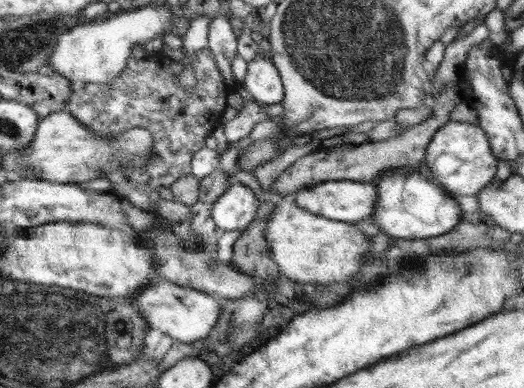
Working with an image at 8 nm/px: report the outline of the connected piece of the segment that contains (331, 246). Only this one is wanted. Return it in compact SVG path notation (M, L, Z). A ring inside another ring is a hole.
M246 136L237 142L232 142L220 155L219 163L223 171L231 179L249 186L257 200L262 203L274 203L275 208L266 222L264 237L269 245L269 256L279 267L281 277L298 283L317 283L321 285L331 282L349 282L357 276L365 253L370 252L370 236L359 231L351 223L334 221L316 214L311 214L299 208L295 202L287 200L286 194L264 190L253 173L241 170L237 164L238 152L252 145L255 141Z

